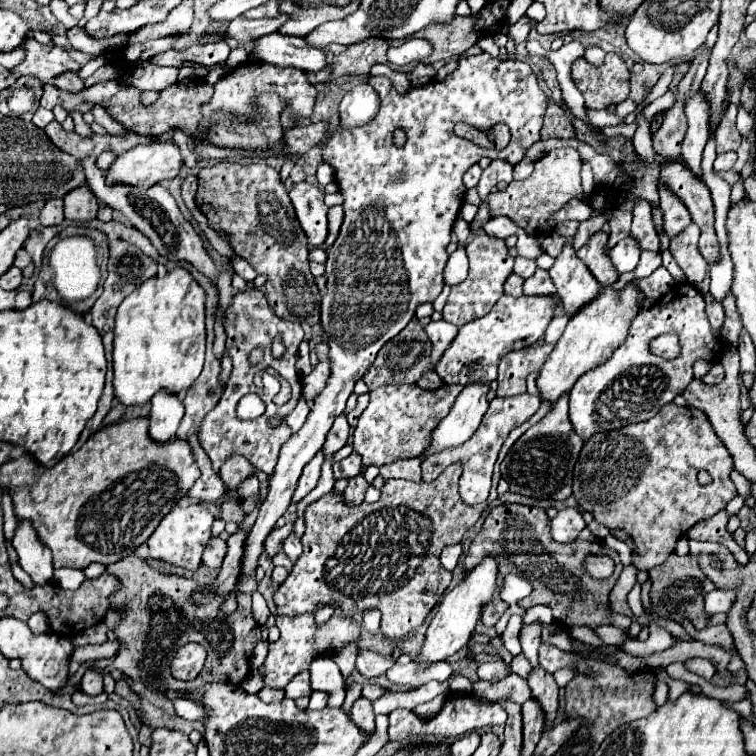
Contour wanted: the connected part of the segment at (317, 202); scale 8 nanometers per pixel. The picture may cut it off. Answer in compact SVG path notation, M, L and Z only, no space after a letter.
M300 182L292 186L290 200L296 218L308 236L308 244L322 246L328 236L328 206L324 204L324 192L310 182Z

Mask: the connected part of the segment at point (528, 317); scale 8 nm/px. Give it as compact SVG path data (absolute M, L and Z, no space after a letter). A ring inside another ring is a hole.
M504 294L490 314L466 324L460 328L458 336L454 338L454 344L444 352L442 360L436 364L436 372L446 384L462 384L468 386L470 382L482 382L488 386L492 380L496 380L498 362L504 354L510 350L526 348L534 342L538 342L550 320L554 318L554 312L558 308L558 296L554 298L538 298L538 296L508 296Z

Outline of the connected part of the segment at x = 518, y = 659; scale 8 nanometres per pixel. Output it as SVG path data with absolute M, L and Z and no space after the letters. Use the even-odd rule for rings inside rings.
M518 654L518 656L512 658L512 672L516 672L516 674L522 676L522 678L526 678L530 670L532 670L532 666L530 666L530 662L526 660L524 654Z

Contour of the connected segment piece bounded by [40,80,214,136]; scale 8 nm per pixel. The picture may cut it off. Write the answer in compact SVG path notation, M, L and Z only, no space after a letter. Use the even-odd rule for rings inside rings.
M110 80L110 82L102 82L102 84L94 84L78 94L66 94L62 90L58 90L54 84L44 84L42 86L44 92L42 92L42 98L40 98L40 106L42 108L48 108L52 110L54 106L64 106L68 110L78 110L84 114L84 112L90 112L90 106L94 102L100 102L102 106L106 106L106 110L112 114L112 118L116 118L118 122L122 122L126 128L134 130L136 134L144 134L144 136L158 136L158 134L164 134L166 130L170 128L182 128L188 136L196 132L198 128L198 122L202 118L200 114L200 104L210 100L212 96L212 86L204 84L202 80L194 80L190 86L182 86L182 84L174 84L174 86L168 86L166 90L160 92L158 100L154 102L154 106L148 106L144 108L140 104L140 92L138 88L134 86L128 86L124 84L122 80ZM72 96L72 98L68 98Z

